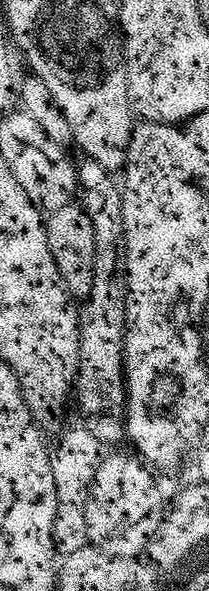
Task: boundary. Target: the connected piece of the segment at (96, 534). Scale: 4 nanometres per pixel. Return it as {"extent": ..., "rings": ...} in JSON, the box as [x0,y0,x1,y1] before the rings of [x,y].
{"extent":[88,452,164,559],"rings":[[[111,452],[100,463],[88,495],[88,539],[108,555],[134,559],[150,542],[164,512],[164,497],[154,482],[155,474],[137,456]]]}

